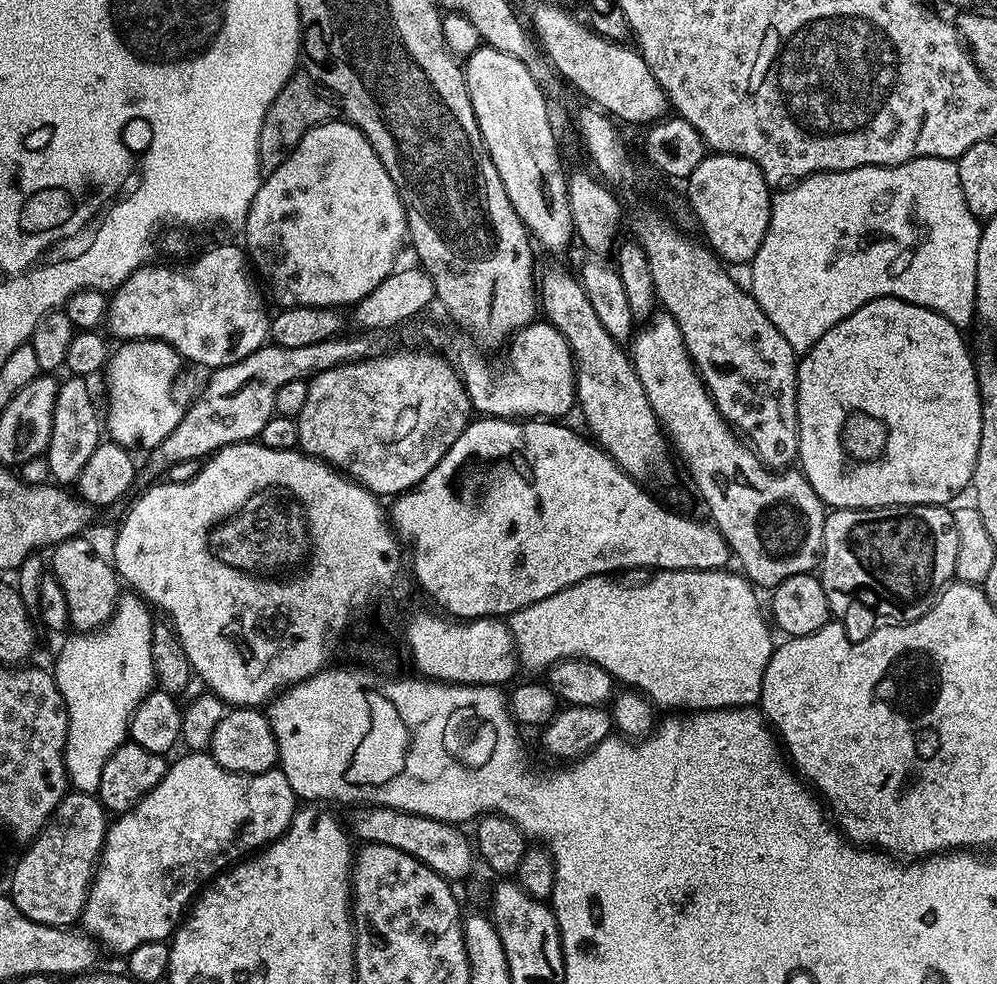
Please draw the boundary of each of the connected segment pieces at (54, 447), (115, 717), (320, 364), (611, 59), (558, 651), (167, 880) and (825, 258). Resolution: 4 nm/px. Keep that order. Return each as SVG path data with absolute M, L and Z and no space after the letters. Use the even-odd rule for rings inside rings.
M77 376L66 381L63 379L59 383L49 446L44 453L49 475L59 485L68 486L75 483L82 468L86 466L87 459L102 442L102 422L96 418L95 406L95 399L88 394L84 377Z
M124 594L116 601L116 609L103 628L94 632L72 634L56 656L54 675L56 685L64 699L68 715L68 733L64 743L64 769L68 772L68 783L77 792L99 793L102 782L102 766L118 750L120 744L129 739L128 724L141 700L153 691L154 677L150 642L152 641L153 613L135 594Z
M337 334L328 340L314 342L314 346L290 346L283 348L281 344L269 343L267 346L242 358L233 364L227 364L215 369L208 380L208 385L204 388L204 393L193 402L192 405L183 409L178 426L170 430L170 434L162 441L158 449L158 455L164 466L186 462L187 460L203 461L212 455L219 448L226 447L227 444L247 444L255 441L260 435L262 426L270 422L270 418L276 412L276 395L286 382L295 380L308 380L317 372L325 372L339 364L349 364L355 360L366 360L370 356L377 355L381 351L379 335L376 334L356 334L360 336L344 336Z
M556 4L538 5L532 12L530 28L553 69L560 76L564 75L575 91L592 100L608 116L620 122L625 120L628 124L648 126L669 111L668 97L635 47L626 48L625 43L600 36L583 19L575 20L566 9Z
M674 570L673 572L657 571L649 580L641 584L632 584L627 588L619 584L619 579L609 578L607 575L591 576L574 586L566 586L566 590L558 590L558 594L550 594L550 598L542 598L542 602L534 602L522 610L507 617L508 633L512 636L512 643L519 667L528 672L540 672L552 667L559 660L588 660L592 664L602 666L611 674L613 681L620 680L629 689L643 694L653 705L661 704L668 710L683 710L685 713L705 712L715 708L747 708L755 705L761 699L760 687L762 678L766 674L766 666L772 657L774 639L768 633L769 621L760 613L760 600L756 597L757 589L751 580L739 571L733 570Z
M204 750L188 752L176 761L173 759L158 786L145 794L129 812L119 813L109 823L100 859L88 886L88 897L84 900L84 911L80 914L83 931L101 949L109 948L120 958L127 957L146 942L167 941L202 886L241 858L280 837L292 825L292 815L297 810L298 798L294 790L290 790L290 782L286 782L286 774L282 771L243 776L241 772L218 766L212 755Z
M923 156L917 160L911 160L905 164L895 164L889 168L882 166L862 166L854 170L842 170L841 172L816 172L812 176L807 176L804 180L791 185L783 190L777 191L772 196L772 209L770 210L770 218L768 219L768 229L762 238L762 246L758 246L758 254L750 261L750 269L752 268L752 288L750 287L750 295L758 302L758 306L766 314L766 318L770 318L770 322L774 322L774 326L778 330L778 334L782 334L782 338L786 338L786 342L790 342L790 346L798 354L803 354L816 345L818 338L822 338L822 334L826 334L826 330L830 330L838 322L842 322L850 314L854 314L854 310L858 310L862 306L866 306L872 300L881 300L889 296L895 300L905 300L914 306L922 306L934 310L938 314L945 316L955 328L967 329L968 323L973 323L976 314L976 267L978 266L978 242L980 241L981 221L973 215L966 206L966 198L962 194L962 182L958 178L958 163L956 160L947 160L946 158L934 158L933 156Z

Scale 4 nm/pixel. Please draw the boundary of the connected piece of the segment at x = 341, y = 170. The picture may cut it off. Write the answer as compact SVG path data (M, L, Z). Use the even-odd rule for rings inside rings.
M333 118L325 124L311 128L296 144L295 148L289 152L287 158L282 162L282 166L278 166L273 172L267 173L261 179L260 189L258 194L254 194L254 202L250 206L248 217L243 222L242 231L244 231L242 244L246 249L251 267L257 273L260 271L268 279L268 288L272 291L273 298L280 303L281 309L301 308L302 306L339 309L340 304L356 305L363 296L368 296L370 290L377 288L397 267L396 259L399 258L400 251L406 248L406 241L408 240L408 219L394 182L390 182L386 168L382 166L378 154L374 154L374 146L370 146L370 142L364 137L362 130L358 130L353 124L349 124L347 119Z

